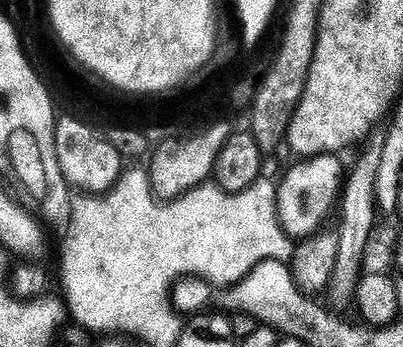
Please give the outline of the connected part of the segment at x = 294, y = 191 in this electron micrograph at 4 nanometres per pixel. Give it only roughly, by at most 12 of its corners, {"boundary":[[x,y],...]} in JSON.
{"boundary":[[335,154],[295,162],[277,184],[283,231],[306,238],[345,184]]}

